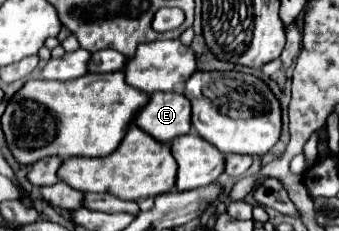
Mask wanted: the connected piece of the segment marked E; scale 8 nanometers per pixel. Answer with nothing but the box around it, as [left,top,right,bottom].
[133,93,191,143]

